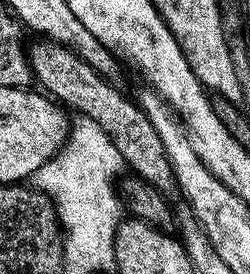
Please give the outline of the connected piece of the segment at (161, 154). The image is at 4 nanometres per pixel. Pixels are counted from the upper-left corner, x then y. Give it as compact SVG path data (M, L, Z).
M40 39L37 42L32 51L30 49L30 68L35 80L40 80L45 85L43 88L69 110L77 109L77 114L94 119L94 123L98 123L98 127L102 127L102 131L112 137L114 147L118 147L127 168L135 176L150 183L160 193L171 194L171 189L175 190L178 185L176 172L172 169L168 152L154 127L152 117L144 114L130 98L123 97L104 78L107 76L101 75L87 61L83 61L79 53L67 49L57 41Z

